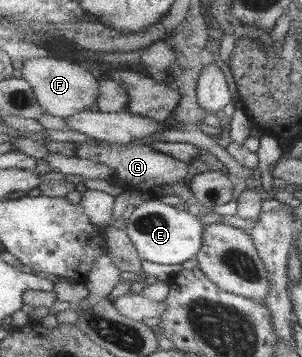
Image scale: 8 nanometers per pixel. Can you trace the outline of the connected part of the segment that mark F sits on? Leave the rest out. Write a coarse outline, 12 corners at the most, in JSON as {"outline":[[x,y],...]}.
{"outline":[[55,57],[24,63],[22,77],[49,115],[99,101],[99,80]]}

